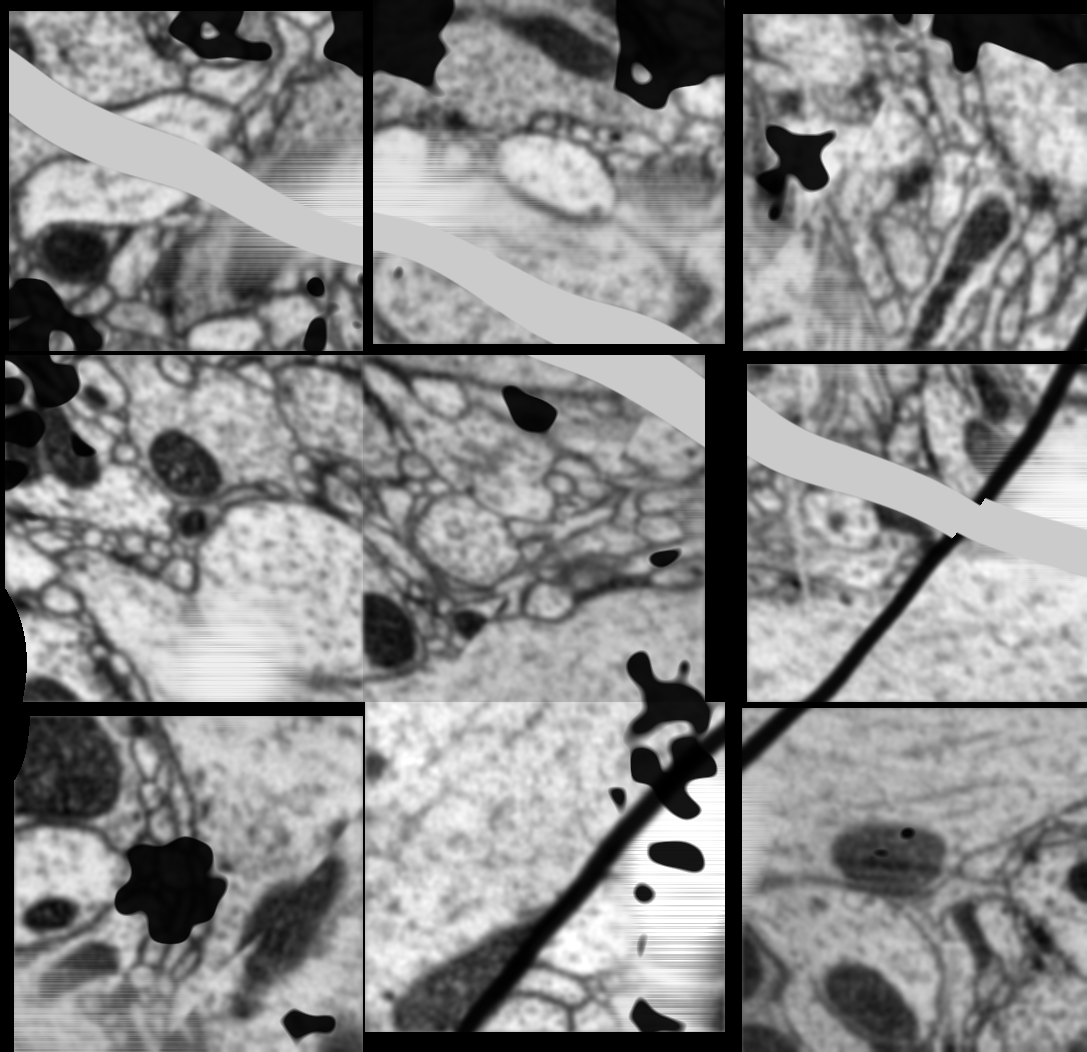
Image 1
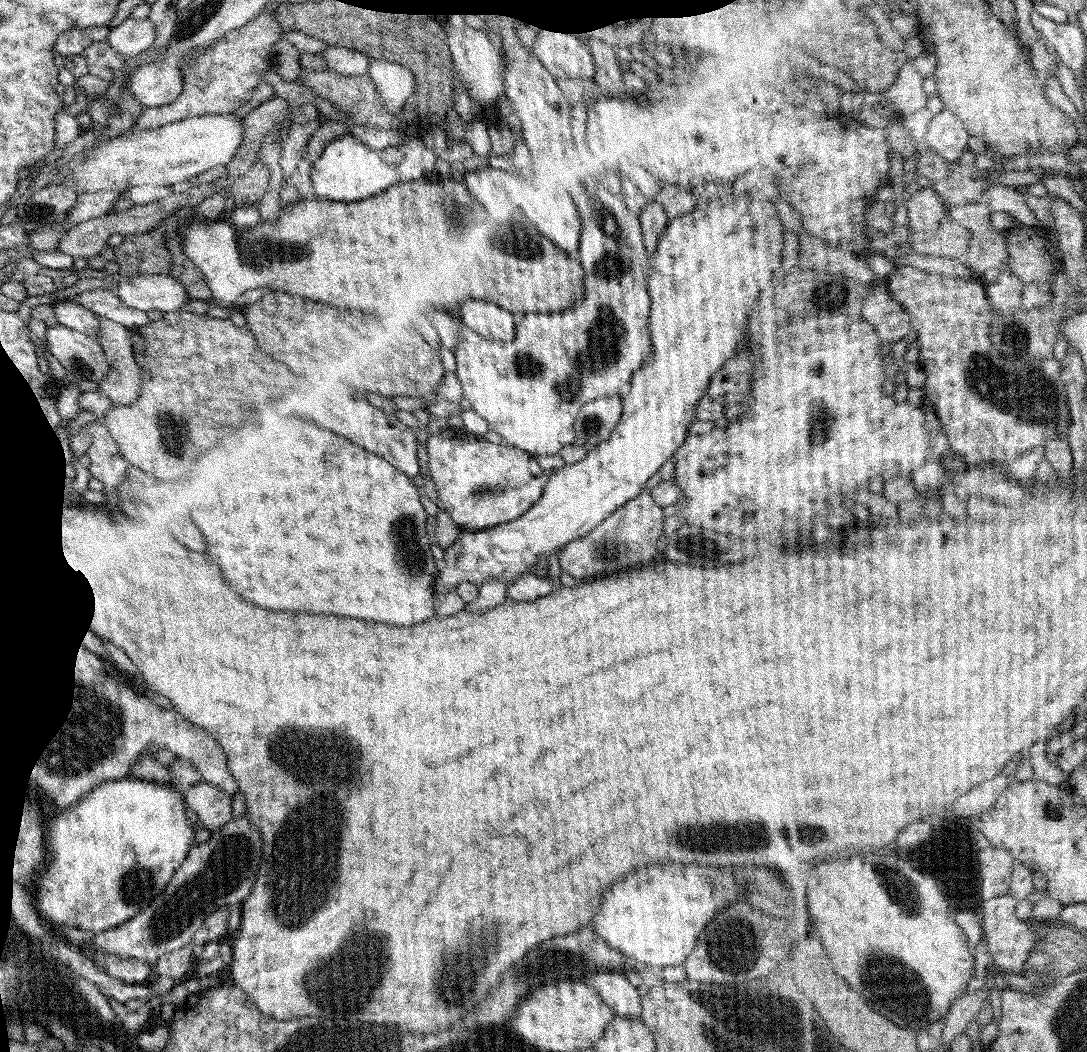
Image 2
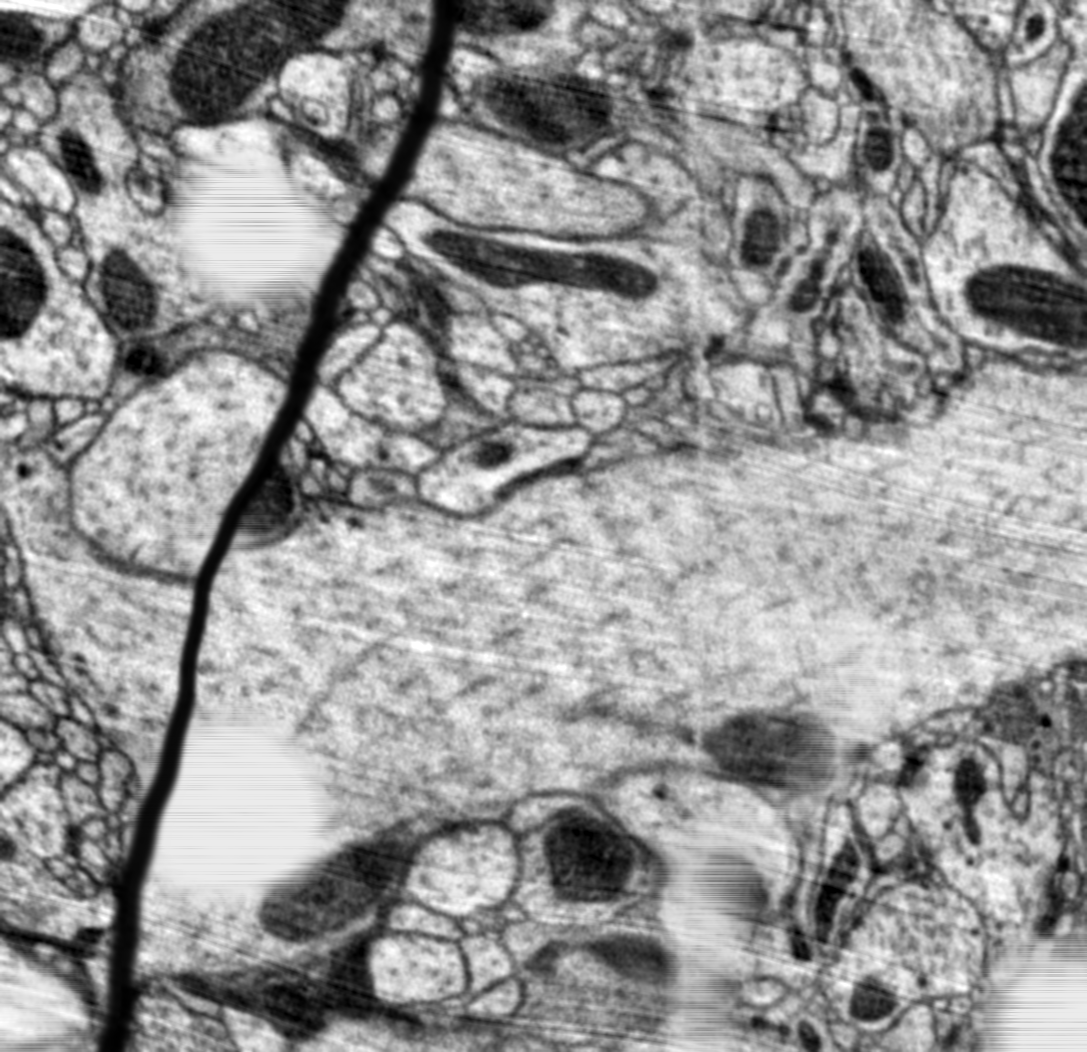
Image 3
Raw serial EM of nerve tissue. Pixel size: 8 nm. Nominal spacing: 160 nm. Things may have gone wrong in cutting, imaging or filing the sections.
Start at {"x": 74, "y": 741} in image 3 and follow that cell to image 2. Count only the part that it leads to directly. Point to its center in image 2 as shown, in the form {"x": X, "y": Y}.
{"x": 213, "y": 809}

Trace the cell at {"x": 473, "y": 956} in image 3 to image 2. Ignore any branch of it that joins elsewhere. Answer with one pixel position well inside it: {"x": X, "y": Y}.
{"x": 628, "y": 1041}

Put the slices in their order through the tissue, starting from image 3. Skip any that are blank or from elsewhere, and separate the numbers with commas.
3, 1, 2

